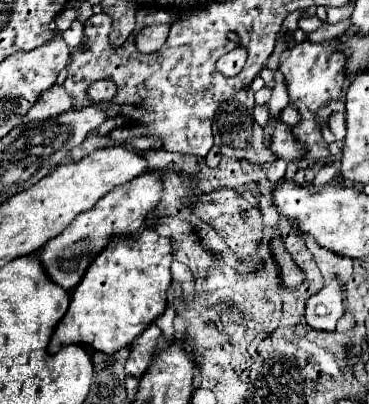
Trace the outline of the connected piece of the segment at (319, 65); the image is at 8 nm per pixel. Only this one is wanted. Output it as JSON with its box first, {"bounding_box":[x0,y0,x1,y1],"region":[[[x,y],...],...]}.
{"bounding_box":[279,39,347,159],"region":[[[337,39],[325,41],[325,43],[297,43],[295,47],[289,47],[281,55],[281,65],[279,71],[285,75],[287,87],[289,87],[289,99],[291,103],[299,109],[301,123],[293,127],[293,135],[297,137],[299,143],[307,145],[307,159],[325,159],[329,157],[329,145],[323,141],[321,129],[315,123],[317,111],[327,105],[333,99],[341,99],[343,87],[347,83],[347,71],[343,65],[343,53],[337,53],[333,47],[337,45]]]}

